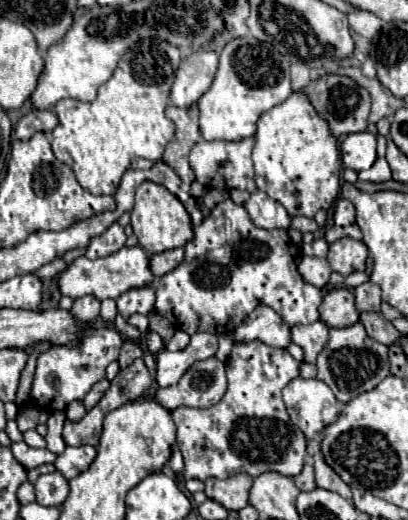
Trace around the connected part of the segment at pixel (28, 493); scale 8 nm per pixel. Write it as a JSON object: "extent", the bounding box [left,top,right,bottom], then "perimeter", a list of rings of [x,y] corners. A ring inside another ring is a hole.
{"extent":[17,482,35,504],"perimeter":[[[23,482],[17,490],[17,496],[19,496],[19,502],[21,504],[29,504],[29,502],[35,502],[35,488],[31,482]]]}

